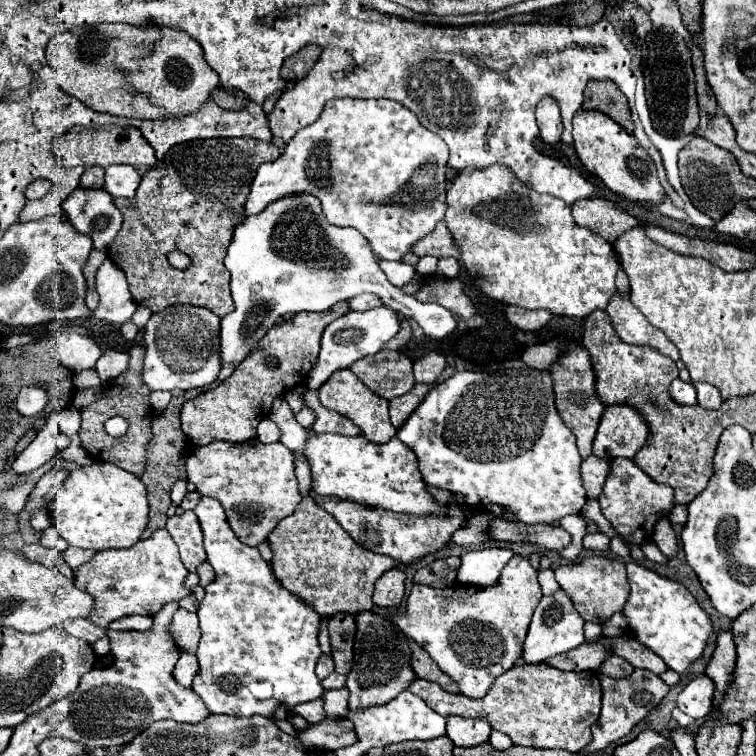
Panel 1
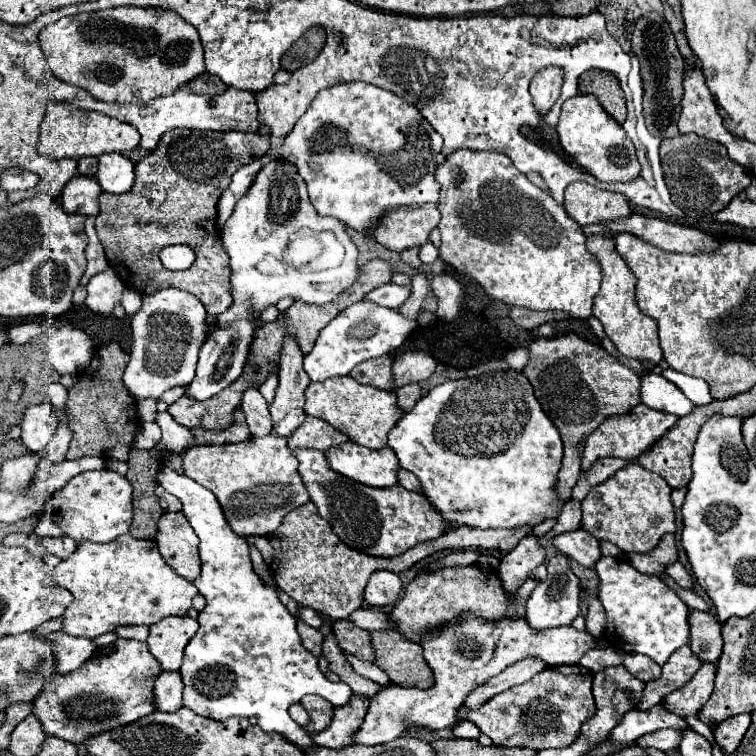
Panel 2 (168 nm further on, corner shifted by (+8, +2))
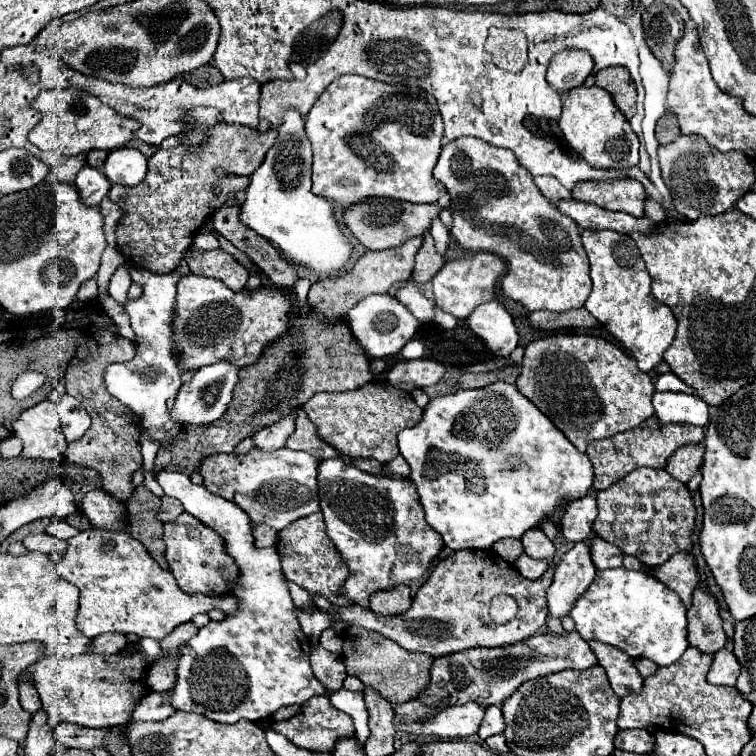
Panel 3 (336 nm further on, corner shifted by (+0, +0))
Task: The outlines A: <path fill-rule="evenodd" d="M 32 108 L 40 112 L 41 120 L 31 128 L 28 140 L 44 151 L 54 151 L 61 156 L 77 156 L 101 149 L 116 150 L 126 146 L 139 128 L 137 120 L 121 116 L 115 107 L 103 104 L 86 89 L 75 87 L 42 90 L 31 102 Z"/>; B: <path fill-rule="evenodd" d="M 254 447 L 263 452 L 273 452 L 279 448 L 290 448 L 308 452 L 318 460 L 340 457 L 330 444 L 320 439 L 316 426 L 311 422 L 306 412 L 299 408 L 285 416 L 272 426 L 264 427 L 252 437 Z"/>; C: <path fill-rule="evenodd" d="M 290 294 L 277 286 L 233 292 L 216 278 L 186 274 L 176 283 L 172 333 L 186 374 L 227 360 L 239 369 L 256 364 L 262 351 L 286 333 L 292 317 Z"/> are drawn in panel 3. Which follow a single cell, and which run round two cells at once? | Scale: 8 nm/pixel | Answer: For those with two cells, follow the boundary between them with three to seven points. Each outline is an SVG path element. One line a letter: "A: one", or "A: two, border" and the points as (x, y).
A: one
B: two, border (297, 411), (294, 429), (288, 436), (284, 444), (285, 446)
C: one

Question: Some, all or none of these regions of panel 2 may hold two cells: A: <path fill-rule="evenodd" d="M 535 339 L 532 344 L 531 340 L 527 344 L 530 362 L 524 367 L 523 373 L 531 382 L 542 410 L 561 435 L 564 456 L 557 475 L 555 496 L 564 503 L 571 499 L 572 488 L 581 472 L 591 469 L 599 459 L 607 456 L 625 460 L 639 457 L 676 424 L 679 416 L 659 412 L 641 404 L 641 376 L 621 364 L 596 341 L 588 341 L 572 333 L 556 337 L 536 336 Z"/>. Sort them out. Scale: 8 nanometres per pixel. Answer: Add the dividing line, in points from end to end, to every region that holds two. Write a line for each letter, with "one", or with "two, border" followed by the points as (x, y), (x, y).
A: two, border (640, 404), (632, 406), (624, 413), (608, 416), (589, 434), (582, 449), (581, 471)

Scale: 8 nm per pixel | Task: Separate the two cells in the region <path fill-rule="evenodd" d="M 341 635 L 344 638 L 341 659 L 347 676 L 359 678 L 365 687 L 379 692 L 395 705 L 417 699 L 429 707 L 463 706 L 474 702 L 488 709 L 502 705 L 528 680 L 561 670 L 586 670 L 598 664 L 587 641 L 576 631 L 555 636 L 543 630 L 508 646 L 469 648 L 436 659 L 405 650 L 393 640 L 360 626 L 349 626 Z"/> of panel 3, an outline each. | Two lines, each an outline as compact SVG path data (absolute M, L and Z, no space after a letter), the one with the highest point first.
M349 626L341 635L344 638L341 659L347 676L359 678L365 687L379 692L385 700L399 705L417 699L430 683L432 656L405 650L393 640L360 626Z
M545 630L515 644L499 647L476 647L433 659L430 683L417 697L424 706L463 706L474 702L481 708L502 705L528 680L561 672L586 670L598 664L596 655L578 632L555 636Z

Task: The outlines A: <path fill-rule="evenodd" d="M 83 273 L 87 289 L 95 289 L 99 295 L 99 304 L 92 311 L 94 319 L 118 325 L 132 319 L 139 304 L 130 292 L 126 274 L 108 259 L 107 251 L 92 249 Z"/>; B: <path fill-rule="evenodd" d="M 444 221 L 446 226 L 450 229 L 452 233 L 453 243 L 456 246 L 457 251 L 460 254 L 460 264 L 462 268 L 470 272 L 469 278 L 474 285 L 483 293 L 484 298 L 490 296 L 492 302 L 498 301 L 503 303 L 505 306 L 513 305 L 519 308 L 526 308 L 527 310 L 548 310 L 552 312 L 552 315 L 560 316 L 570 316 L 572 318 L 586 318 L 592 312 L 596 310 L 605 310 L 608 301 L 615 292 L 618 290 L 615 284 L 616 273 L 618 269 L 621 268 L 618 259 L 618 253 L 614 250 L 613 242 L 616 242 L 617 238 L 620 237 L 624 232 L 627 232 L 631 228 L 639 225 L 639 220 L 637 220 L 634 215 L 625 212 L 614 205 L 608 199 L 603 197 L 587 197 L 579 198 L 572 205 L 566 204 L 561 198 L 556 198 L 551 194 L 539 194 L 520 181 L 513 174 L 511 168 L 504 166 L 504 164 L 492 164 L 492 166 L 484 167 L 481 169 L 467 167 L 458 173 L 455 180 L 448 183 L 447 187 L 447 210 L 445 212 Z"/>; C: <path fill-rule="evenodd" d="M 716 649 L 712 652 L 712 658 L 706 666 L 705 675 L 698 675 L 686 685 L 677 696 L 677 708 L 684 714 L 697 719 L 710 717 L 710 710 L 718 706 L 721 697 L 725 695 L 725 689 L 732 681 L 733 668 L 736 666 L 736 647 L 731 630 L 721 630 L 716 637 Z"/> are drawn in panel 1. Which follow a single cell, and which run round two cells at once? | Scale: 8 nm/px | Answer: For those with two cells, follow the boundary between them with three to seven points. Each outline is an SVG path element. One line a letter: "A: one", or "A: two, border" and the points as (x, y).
A: two, border (107, 258), (95, 271), (95, 288)
B: two, border (571, 205), (571, 216), (579, 225), (601, 235), (612, 244)
C: two, border (705, 675), (714, 684), (712, 703), (715, 706)

